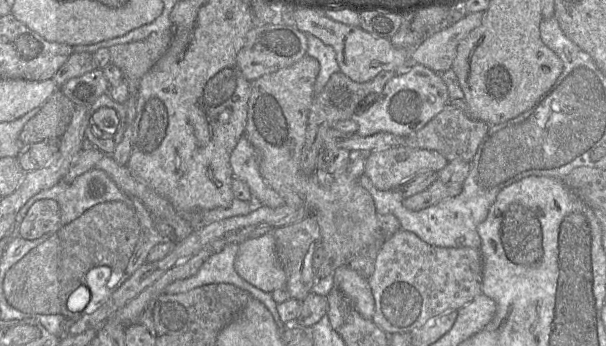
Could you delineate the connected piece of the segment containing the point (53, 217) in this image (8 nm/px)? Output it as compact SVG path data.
M52 199L36 201L19 226L19 237L36 240L53 230L60 221L59 204Z

